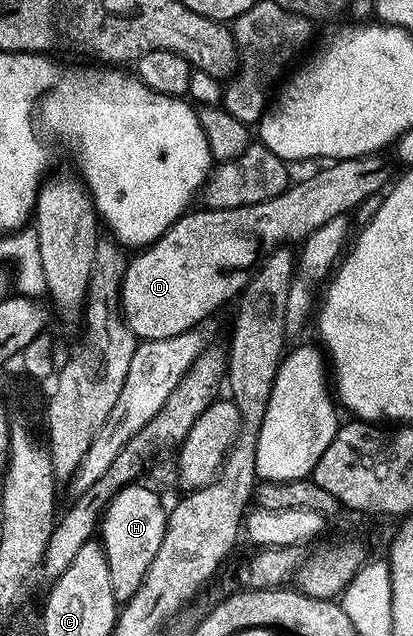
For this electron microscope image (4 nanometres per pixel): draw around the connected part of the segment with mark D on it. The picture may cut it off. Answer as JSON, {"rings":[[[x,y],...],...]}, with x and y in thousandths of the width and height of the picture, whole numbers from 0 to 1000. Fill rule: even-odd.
{"rings":[[[925,241],[886,242],[879,248],[833,248],[828,252],[811,252],[799,256],[801,261],[794,267],[782,267],[775,274],[763,274],[755,280],[743,280],[736,286],[697,291],[695,297],[683,299],[671,308],[661,308],[651,314],[639,318],[625,318],[622,321],[603,321],[600,324],[576,324],[562,330],[523,330],[518,327],[489,327],[470,336],[470,333],[455,333],[433,343],[414,357],[397,365],[397,368],[368,381],[363,387],[344,388],[334,395],[337,399],[329,406],[320,404],[308,414],[308,426],[300,431],[298,451],[295,451],[295,495],[300,505],[308,506],[308,513],[329,527],[337,535],[373,535],[378,531],[416,531],[431,525],[443,525],[453,519],[475,517],[484,511],[482,506],[489,500],[508,497],[518,487],[530,487],[550,473],[567,470],[571,465],[588,461],[588,454],[596,453],[598,443],[608,439],[613,426],[625,420],[632,407],[639,404],[642,396],[659,393],[673,393],[688,384],[705,384],[705,379],[731,377],[746,374],[758,363],[768,358],[777,358],[777,352],[787,352],[797,346],[838,338],[838,330],[850,330],[857,324],[877,321],[886,311],[898,311],[918,297],[925,300],[930,294],[939,291],[937,286],[937,255],[927,250]]]}

